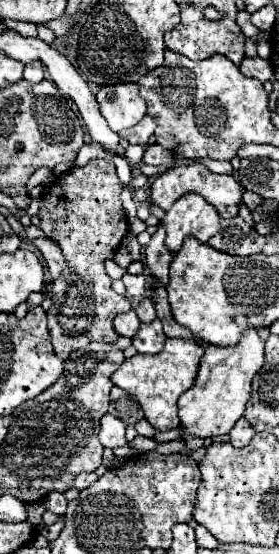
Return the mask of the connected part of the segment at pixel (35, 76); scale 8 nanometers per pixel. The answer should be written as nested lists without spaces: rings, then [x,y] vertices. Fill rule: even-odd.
[[[33,61],[33,63],[25,65],[23,79],[27,79],[29,83],[39,83],[43,77],[45,77],[45,71],[43,71],[43,63],[41,61]]]

